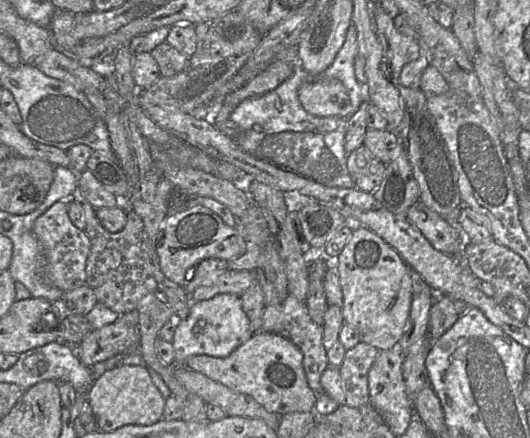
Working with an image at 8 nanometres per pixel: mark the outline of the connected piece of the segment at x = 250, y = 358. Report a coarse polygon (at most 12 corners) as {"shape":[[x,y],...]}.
{"shape":[[259,331],[184,366],[279,416],[314,411],[303,354]]}

